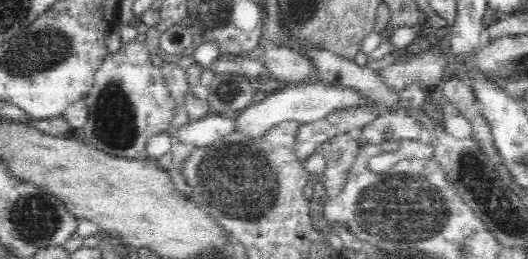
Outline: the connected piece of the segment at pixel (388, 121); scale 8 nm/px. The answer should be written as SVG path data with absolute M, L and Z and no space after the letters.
M405 113L382 114L378 121L372 125L365 126L359 135L359 144L382 143L384 141L404 139L416 141L420 135L421 128L414 119L407 117Z

